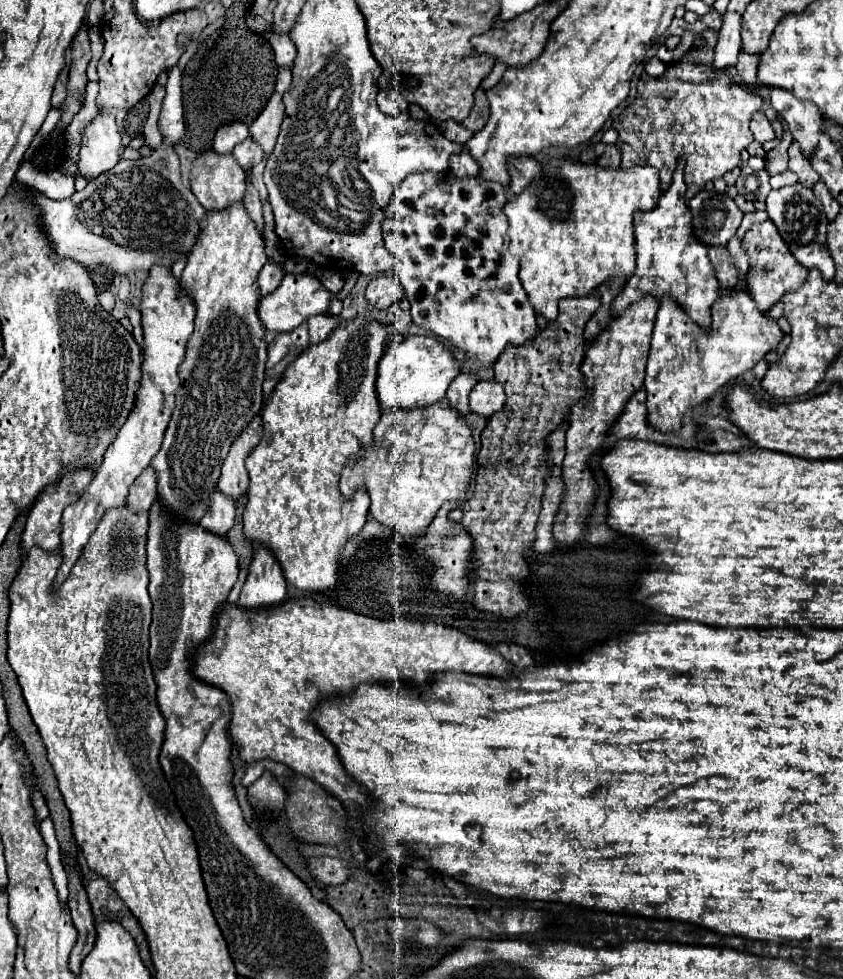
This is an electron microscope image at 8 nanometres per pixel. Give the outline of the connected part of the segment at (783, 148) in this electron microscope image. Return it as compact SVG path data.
M789 132L783 134L781 142L777 148L773 148L767 156L765 156L765 170L773 176L773 174L781 174L787 170L787 148L791 146L793 138Z

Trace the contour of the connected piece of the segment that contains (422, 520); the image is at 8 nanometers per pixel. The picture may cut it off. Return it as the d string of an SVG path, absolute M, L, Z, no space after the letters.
M447 400L419 408L419 410L391 410L383 414L379 424L373 430L373 446L363 452L363 456L353 458L343 470L341 476L341 494L349 500L357 488L363 488L371 498L371 514L379 524L391 526L403 538L421 538L427 532L427 526L435 518L437 510L445 502L465 500L469 478L471 478L471 464L473 464L475 444L471 438L471 428L463 422L463 416L453 410Z

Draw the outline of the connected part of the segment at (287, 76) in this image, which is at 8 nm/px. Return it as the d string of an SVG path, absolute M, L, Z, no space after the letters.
M281 70L279 76L277 76L277 88L275 88L275 92L277 94L285 94L289 90L289 86L291 86L291 70Z

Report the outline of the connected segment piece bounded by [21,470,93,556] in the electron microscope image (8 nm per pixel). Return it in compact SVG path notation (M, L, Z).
M81 470L75 474L69 474L67 478L61 480L61 484L57 488L45 490L45 494L39 496L37 504L33 506L33 510L27 516L27 524L25 524L25 532L21 536L21 554L29 554L31 548L41 548L45 552L55 552L57 544L59 544L59 532L61 532L61 514L65 510L65 506L77 502L77 498L81 498L81 494L87 490L89 482L93 480L93 472L91 470Z

